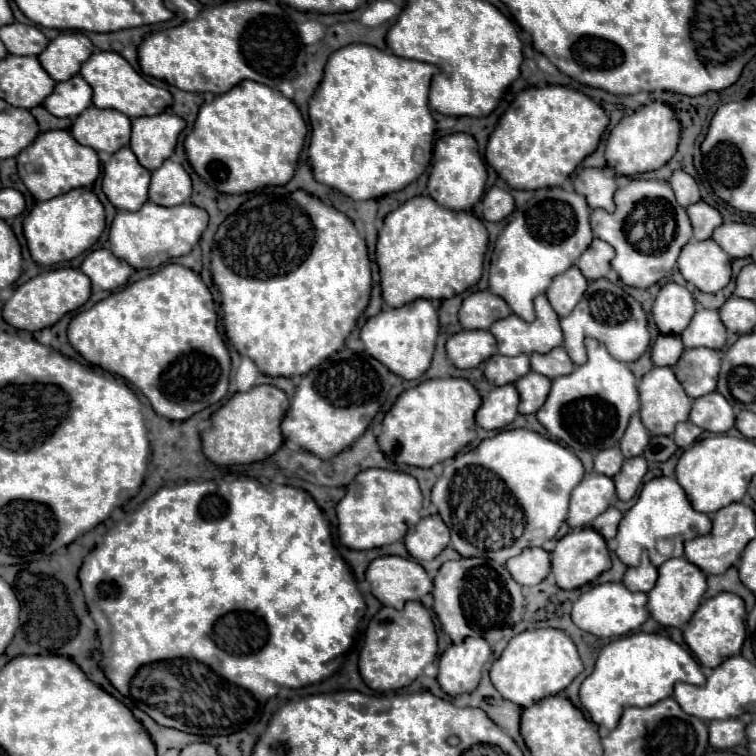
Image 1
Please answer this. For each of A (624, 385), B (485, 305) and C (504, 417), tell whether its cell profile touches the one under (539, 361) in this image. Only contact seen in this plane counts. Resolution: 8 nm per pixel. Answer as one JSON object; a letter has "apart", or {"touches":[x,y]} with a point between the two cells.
{"A":{"touches":[565,374]},"B":"apart","C":"apart"}

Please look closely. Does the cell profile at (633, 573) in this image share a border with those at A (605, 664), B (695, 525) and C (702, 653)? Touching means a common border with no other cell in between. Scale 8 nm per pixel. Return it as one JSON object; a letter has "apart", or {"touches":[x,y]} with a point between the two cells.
{"A":"apart","B":{"touches":[640,561]},"C":"apart"}

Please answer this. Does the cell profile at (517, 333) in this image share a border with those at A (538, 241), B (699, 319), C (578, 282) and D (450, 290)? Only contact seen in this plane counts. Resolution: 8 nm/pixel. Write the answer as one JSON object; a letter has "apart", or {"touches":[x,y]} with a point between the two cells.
{"A":{"touches":[533,311]},"B":"apart","C":{"touches":[551,306]},"D":"apart"}

